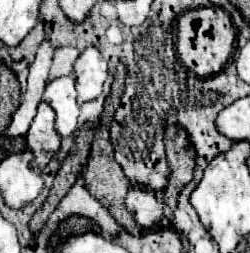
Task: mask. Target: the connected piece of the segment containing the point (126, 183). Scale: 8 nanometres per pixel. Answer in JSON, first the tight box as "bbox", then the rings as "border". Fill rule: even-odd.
{"bbox":[82,73,144,235],"border":[[[114,73],[112,93],[110,93],[110,97],[108,97],[106,103],[104,103],[104,113],[102,113],[102,117],[100,117],[100,127],[96,129],[96,137],[94,137],[94,141],[92,141],[92,153],[90,153],[90,157],[88,157],[86,167],[82,169],[82,177],[84,177],[86,189],[100,201],[100,205],[104,205],[104,207],[112,213],[112,217],[114,217],[124,229],[128,229],[128,233],[132,233],[132,235],[142,235],[144,229],[140,229],[140,225],[134,221],[134,217],[128,213],[128,209],[126,209],[126,205],[124,205],[126,193],[128,193],[128,189],[130,189],[130,179],[126,177],[126,173],[122,171],[122,167],[120,167],[118,161],[114,159],[114,147],[112,147],[112,143],[110,143],[110,133],[108,133],[110,123],[112,123],[112,117],[114,117],[114,111],[116,111],[116,107],[120,105],[120,95],[124,93],[124,81],[126,81],[126,75],[124,75],[124,77],[116,77],[116,73]]]}

